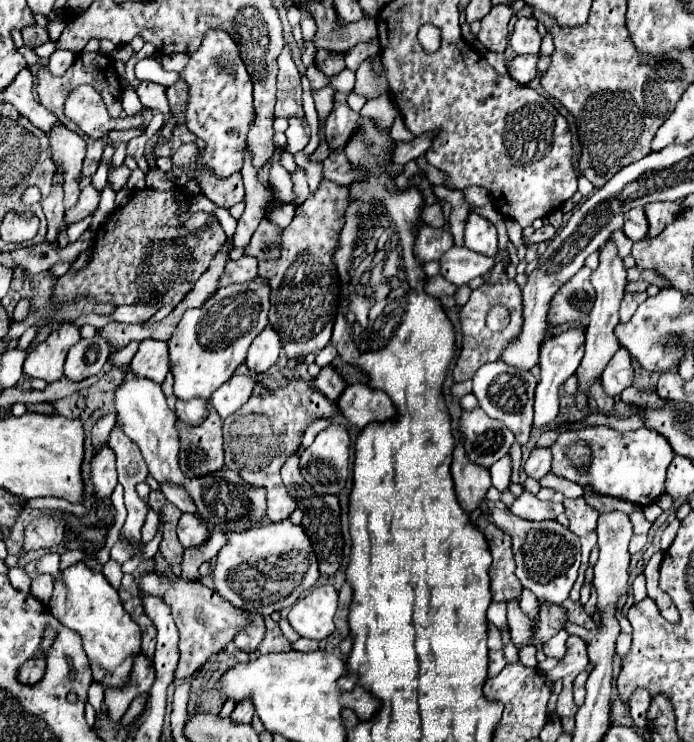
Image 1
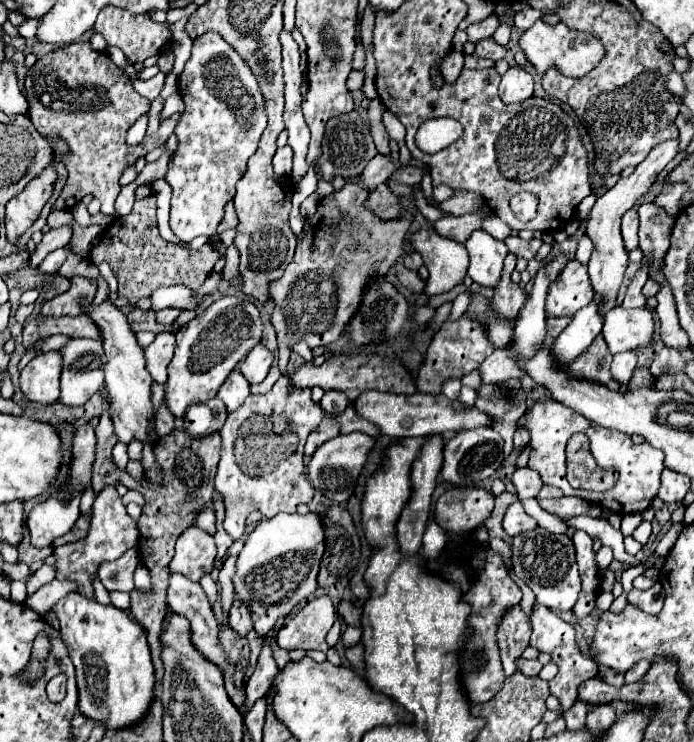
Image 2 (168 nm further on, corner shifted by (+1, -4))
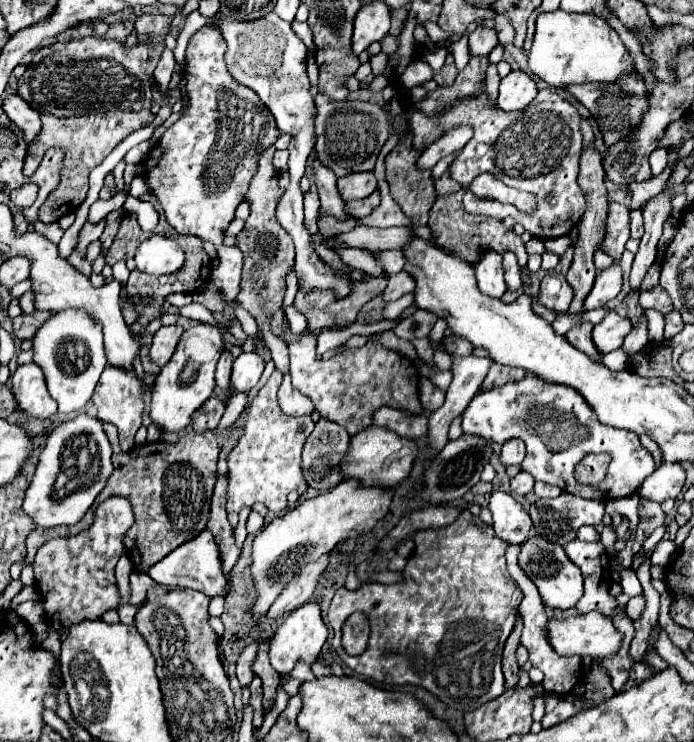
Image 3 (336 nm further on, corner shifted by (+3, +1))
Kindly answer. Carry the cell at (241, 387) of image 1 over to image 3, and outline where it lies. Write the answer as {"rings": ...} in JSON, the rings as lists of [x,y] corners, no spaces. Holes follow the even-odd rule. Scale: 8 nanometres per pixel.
{"rings":[[[225,349],[217,361],[217,385],[221,389],[231,389],[231,383],[229,383],[229,377],[231,377],[231,365],[233,365],[233,357],[229,353],[229,349]]]}

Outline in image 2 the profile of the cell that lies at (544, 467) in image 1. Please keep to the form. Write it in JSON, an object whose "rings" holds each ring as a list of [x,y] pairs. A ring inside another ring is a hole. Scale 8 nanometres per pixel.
{"rings":[[[523,466],[523,468],[517,468],[515,474],[513,474],[513,484],[517,488],[517,494],[521,500],[525,498],[537,498],[543,482],[541,482],[541,476],[529,468],[529,466]]]}

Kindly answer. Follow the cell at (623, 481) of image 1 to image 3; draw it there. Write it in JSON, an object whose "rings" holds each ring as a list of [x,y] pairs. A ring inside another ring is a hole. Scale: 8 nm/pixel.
{"rings":[[[529,373],[521,381],[477,393],[463,413],[463,433],[479,435],[499,445],[509,439],[521,439],[531,453],[531,475],[535,481],[557,485],[565,493],[585,499],[621,499],[633,495],[655,471],[653,457],[639,443],[637,435],[599,423],[593,409],[573,387],[545,383]],[[589,453],[611,453],[607,475],[597,487],[581,485],[575,479],[577,463]]]}

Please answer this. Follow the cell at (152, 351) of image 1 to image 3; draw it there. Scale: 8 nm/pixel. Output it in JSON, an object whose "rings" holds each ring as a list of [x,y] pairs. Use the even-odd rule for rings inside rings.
{"rings":[[[173,325],[173,327],[161,327],[155,337],[153,337],[153,343],[151,343],[151,361],[157,363],[159,367],[167,365],[167,361],[171,359],[171,355],[175,353],[175,347],[177,347],[177,341],[181,339],[181,335],[185,333],[183,327],[179,325]]]}

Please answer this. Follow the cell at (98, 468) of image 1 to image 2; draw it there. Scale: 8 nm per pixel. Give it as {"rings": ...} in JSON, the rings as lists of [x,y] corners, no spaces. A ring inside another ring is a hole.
{"rings":[[[105,486],[103,492],[97,494],[97,500],[93,504],[93,518],[89,526],[89,534],[79,540],[65,546],[55,548],[55,568],[59,580],[75,580],[79,584],[79,592],[85,596],[93,596],[91,576],[97,574],[97,566],[105,560],[117,560],[125,550],[129,550],[139,538],[137,522],[127,514],[117,490],[113,486]]]}

